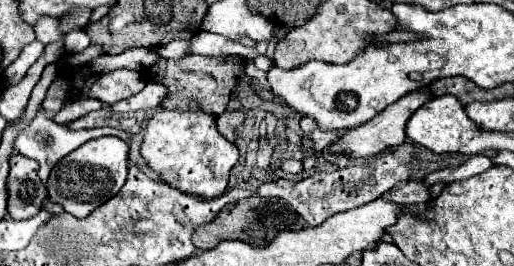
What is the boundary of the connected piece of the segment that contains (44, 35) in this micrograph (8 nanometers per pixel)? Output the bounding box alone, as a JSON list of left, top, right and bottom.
[35,18,59,44]

